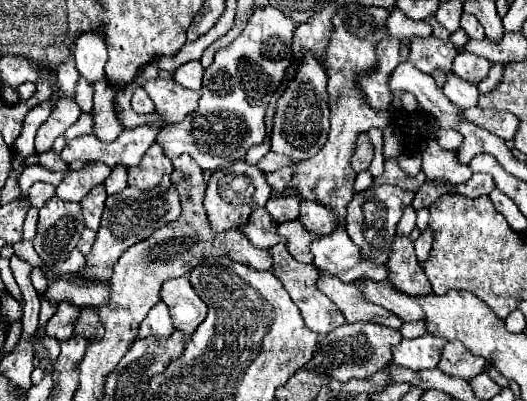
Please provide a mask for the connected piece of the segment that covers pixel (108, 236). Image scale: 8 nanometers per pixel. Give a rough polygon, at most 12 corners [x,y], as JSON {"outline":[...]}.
{"outline":[[175,187],[109,195],[85,267],[111,279],[123,251],[181,213]]}

